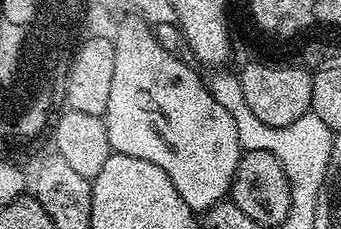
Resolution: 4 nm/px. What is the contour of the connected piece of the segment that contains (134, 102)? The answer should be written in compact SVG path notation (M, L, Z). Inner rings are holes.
M128 17L114 34L114 82L110 88L110 105L103 115L113 152L118 155L142 157L150 161L174 181L174 189L192 211L203 213L221 202L231 192L234 173L242 148L234 117L208 91L207 82L199 79L180 55L170 53L158 45L152 27L139 17Z

